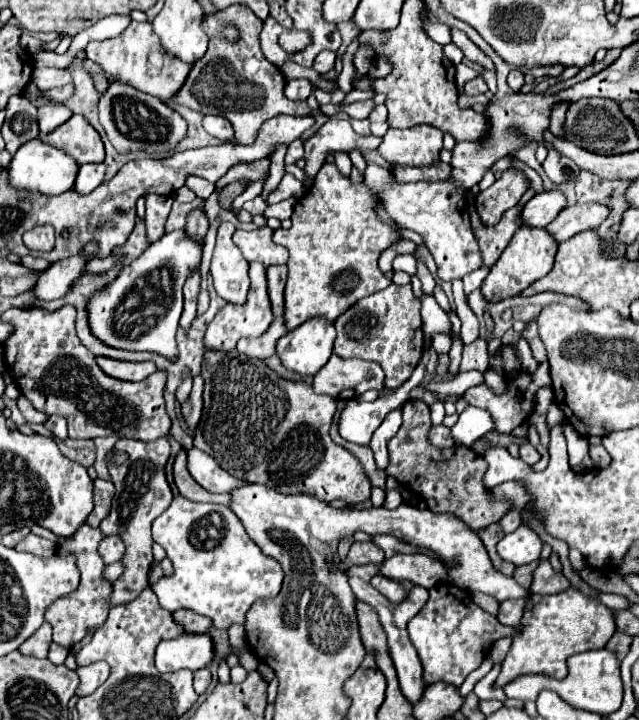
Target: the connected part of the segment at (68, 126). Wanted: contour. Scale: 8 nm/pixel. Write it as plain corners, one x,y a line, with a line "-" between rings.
72,115
64,125
40,139
74,157
76,165
104,163
102,139
80,115

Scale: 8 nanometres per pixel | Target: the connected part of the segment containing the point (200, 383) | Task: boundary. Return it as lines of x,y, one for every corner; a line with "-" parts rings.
198,375
198,377
194,377
194,387
192,387
192,393
190,393
190,401
180,405
184,421
186,421
190,431
194,431
194,427
198,425
200,415
202,415
202,391
204,391
204,379

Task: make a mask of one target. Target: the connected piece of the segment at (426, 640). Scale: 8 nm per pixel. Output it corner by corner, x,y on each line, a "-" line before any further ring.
440,583
428,589
428,593
430,599
422,607
422,611
408,621
410,641
416,647
424,667
424,685
446,681
454,687
460,687
464,679
480,667
496,639
516,637
516,633
520,631
518,627
502,625
494,615
478,607
472,601
470,593
460,591
452,583

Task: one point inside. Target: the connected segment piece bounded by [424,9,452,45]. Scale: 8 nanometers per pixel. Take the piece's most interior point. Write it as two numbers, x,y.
440,33

